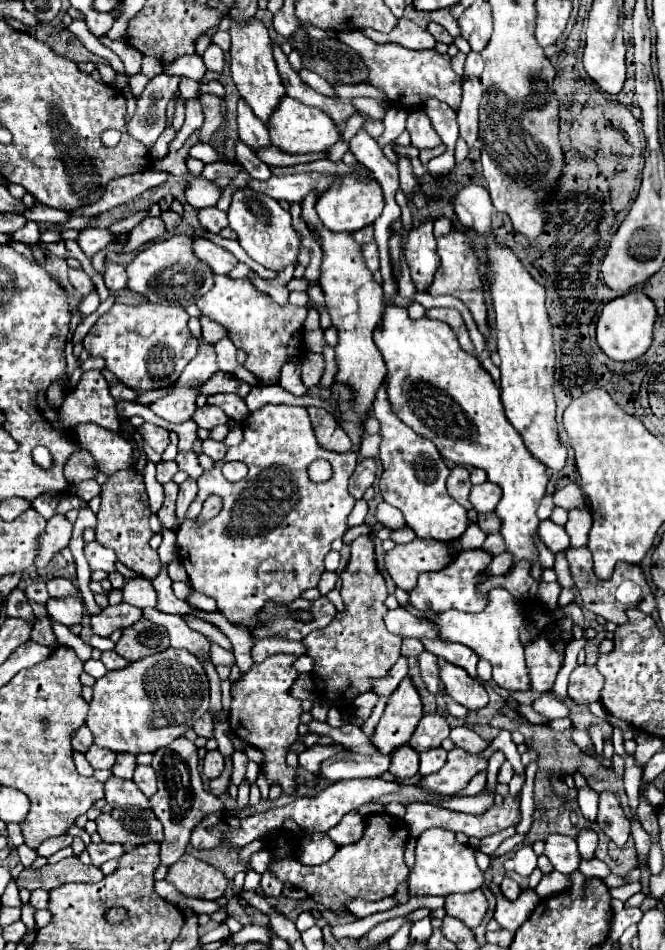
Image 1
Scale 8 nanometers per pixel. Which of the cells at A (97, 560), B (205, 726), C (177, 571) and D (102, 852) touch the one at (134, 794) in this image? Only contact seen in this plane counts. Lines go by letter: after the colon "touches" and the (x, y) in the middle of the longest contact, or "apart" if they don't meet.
A: apart
B: apart
C: apart
D: apart

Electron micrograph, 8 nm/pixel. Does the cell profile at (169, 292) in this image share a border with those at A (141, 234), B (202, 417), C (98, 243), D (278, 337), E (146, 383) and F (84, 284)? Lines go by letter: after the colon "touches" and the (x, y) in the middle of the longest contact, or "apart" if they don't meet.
A: touches (154, 240)
B: apart
C: apart
D: touches (208, 291)
E: touches (165, 304)
F: apart

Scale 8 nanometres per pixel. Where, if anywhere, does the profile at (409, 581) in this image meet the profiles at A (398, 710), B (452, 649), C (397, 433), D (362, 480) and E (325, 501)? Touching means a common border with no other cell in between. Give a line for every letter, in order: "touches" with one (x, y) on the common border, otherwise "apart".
A: apart
B: apart
C: touches (441, 540)
D: apart
E: apart

